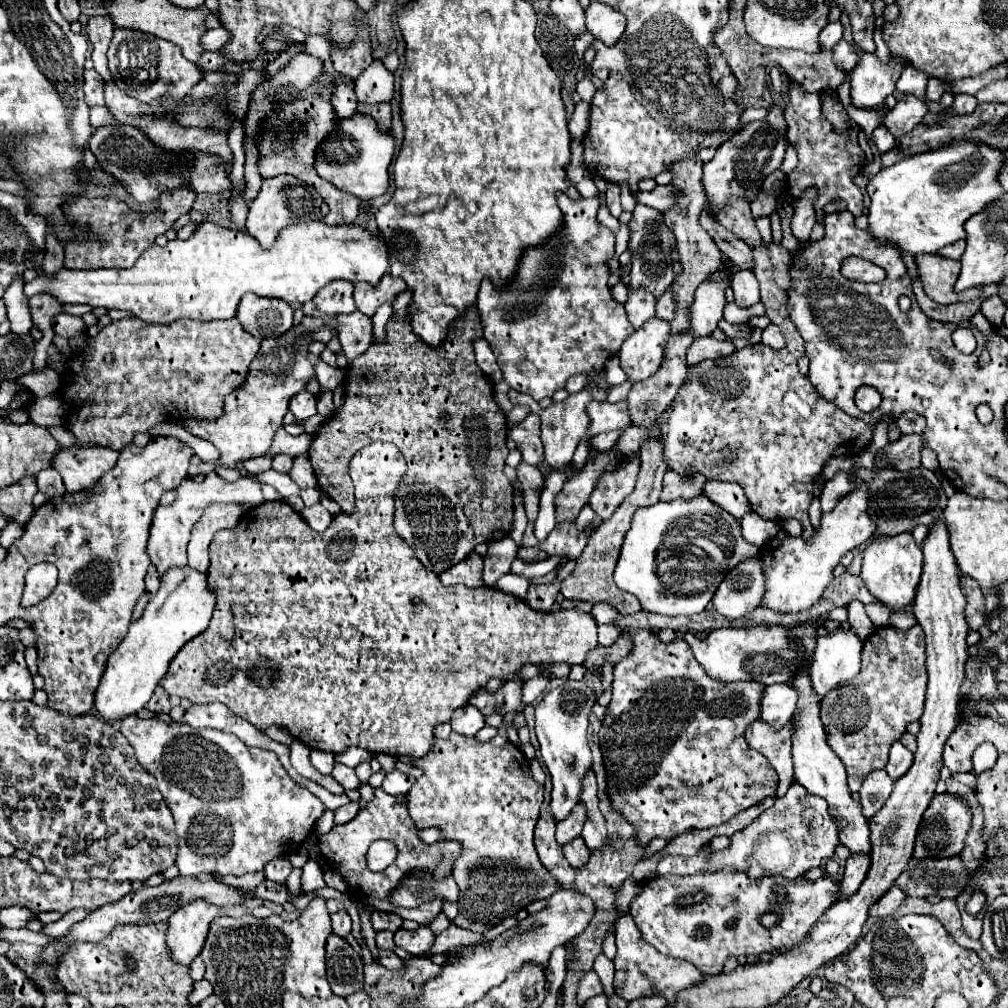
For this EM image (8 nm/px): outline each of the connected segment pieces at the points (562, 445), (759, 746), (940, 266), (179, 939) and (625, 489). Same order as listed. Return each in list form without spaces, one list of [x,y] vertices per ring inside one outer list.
[[[605,368],[601,370],[593,370],[587,374],[587,386],[577,392],[577,394],[571,394],[567,396],[563,402],[555,402],[551,404],[549,408],[541,408],[539,404],[528,394],[523,394],[515,390],[509,390],[507,392],[510,401],[513,405],[528,405],[531,412],[535,412],[539,418],[541,418],[541,440],[543,440],[543,446],[545,446],[545,462],[539,466],[541,474],[547,476],[551,470],[561,470],[563,466],[567,466],[573,458],[573,452],[577,448],[577,444],[581,442],[581,438],[589,432],[589,424],[591,424],[591,418],[587,414],[587,404],[593,402],[593,392],[589,386],[595,386],[595,388],[601,388],[609,394],[611,386],[607,384],[605,380]]]
[[[755,720],[745,730],[747,744],[763,754],[769,764],[781,776],[781,788],[777,796],[783,796],[793,780],[793,762],[791,762],[791,738],[793,738],[793,720],[785,724],[781,730],[773,730],[765,720]]]
[[[917,254],[915,260],[919,266],[919,276],[923,280],[925,292],[935,302],[953,304],[953,302],[969,302],[983,296],[983,286],[955,292],[955,282],[961,270],[959,260],[949,260],[939,254]]]
[[[193,900],[169,918],[167,942],[179,964],[191,964],[201,952],[211,922],[221,914],[215,904],[207,900]]]
[[[639,458],[625,460],[617,472],[611,472],[601,480],[601,484],[595,488],[593,496],[589,498],[589,506],[597,514],[601,522],[609,520],[611,514],[617,510],[617,506],[629,496],[635,488],[635,480],[639,474]]]

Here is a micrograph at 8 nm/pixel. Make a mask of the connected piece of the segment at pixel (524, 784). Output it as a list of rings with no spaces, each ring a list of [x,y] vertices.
[[[453,732],[449,740],[435,740],[427,756],[403,756],[399,760],[423,770],[423,776],[417,778],[413,788],[407,792],[407,810],[415,820],[415,826],[437,826],[443,830],[443,838],[459,840],[465,848],[461,860],[457,860],[457,868],[453,868],[453,878],[461,888],[459,914],[453,920],[455,926],[485,932],[501,920],[515,916],[531,902],[549,898],[555,890],[559,890],[559,884],[541,866],[533,846],[533,828],[537,824],[539,808],[543,802],[543,786],[533,780],[529,760],[515,744],[511,744],[505,736],[495,736],[489,742],[479,742],[475,738],[457,736]]]

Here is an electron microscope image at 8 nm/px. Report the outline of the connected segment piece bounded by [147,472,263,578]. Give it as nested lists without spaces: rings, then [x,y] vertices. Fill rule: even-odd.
[[[209,472],[201,482],[197,480],[185,480],[181,488],[177,488],[177,498],[171,506],[159,506],[151,524],[151,536],[147,544],[147,554],[151,558],[151,564],[157,568],[159,578],[169,568],[183,568],[187,564],[187,542],[191,528],[201,518],[203,510],[211,502],[245,502],[249,506],[257,506],[263,502],[261,484],[253,478],[239,478],[237,482],[225,482],[219,474]]]

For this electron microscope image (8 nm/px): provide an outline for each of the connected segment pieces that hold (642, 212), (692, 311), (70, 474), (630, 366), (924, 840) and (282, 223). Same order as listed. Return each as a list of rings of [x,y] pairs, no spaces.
[[[637,204],[631,222],[629,222],[629,246],[627,246],[629,254],[631,254],[631,286],[643,286],[649,292],[655,294],[655,298],[659,298],[671,284],[673,284],[673,258],[671,252],[677,250],[677,240],[675,234],[665,226],[663,214],[653,210],[651,206],[645,204]]]
[[[703,282],[697,288],[695,300],[689,308],[689,336],[691,338],[711,336],[719,320],[723,318],[723,306],[725,306],[725,284]]]
[[[73,446],[63,448],[61,454],[53,458],[53,468],[63,476],[67,492],[89,490],[97,480],[113,468],[117,452],[101,446]]]
[[[653,316],[623,342],[617,356],[629,380],[639,382],[657,372],[669,336],[671,324],[667,320],[659,320],[657,316]]]
[[[937,794],[929,808],[923,814],[923,820],[919,824],[917,842],[913,858],[943,858],[943,856],[955,856],[965,846],[965,836],[971,830],[971,810],[967,800],[963,800],[959,794]]]
[[[295,176],[265,178],[259,196],[249,206],[247,232],[253,238],[257,238],[257,242],[263,248],[271,248],[275,244],[279,232],[283,228],[287,228],[289,224],[295,224],[295,222],[301,222],[301,220],[319,220],[321,204],[323,204],[323,198],[317,194],[317,190],[309,184],[305,184],[303,180],[295,178]]]

